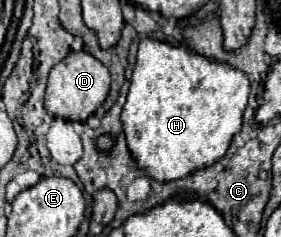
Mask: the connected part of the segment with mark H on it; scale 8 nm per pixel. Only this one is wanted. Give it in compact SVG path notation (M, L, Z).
M142 39L130 79L130 91L122 107L126 141L138 167L142 167L146 175L156 181L174 181L216 163L224 157L232 137L242 127L242 113L246 109L248 95L250 81L244 71L238 71L224 61L214 61L206 55L194 53L188 47L156 39Z

